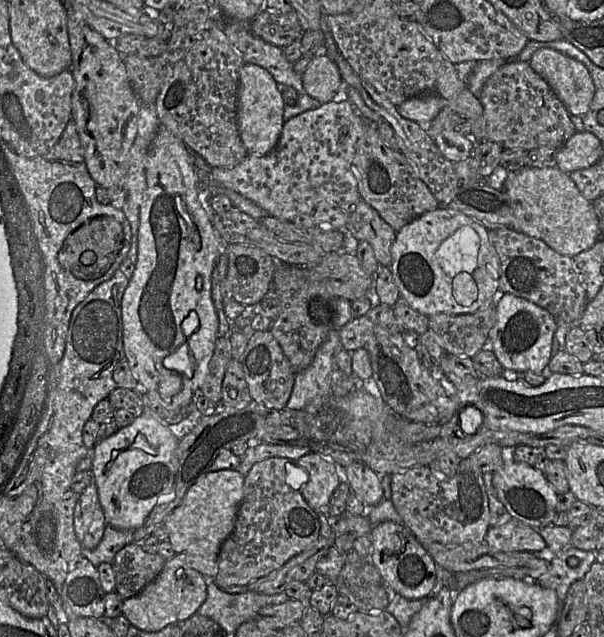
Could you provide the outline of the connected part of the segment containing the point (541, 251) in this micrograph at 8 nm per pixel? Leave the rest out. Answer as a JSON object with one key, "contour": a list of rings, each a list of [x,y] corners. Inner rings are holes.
{"contour":[[[499,227],[489,230],[488,234],[500,261],[499,291],[546,309],[557,323],[577,325],[588,299],[572,257],[561,255],[541,239],[527,236],[513,228]]]}

